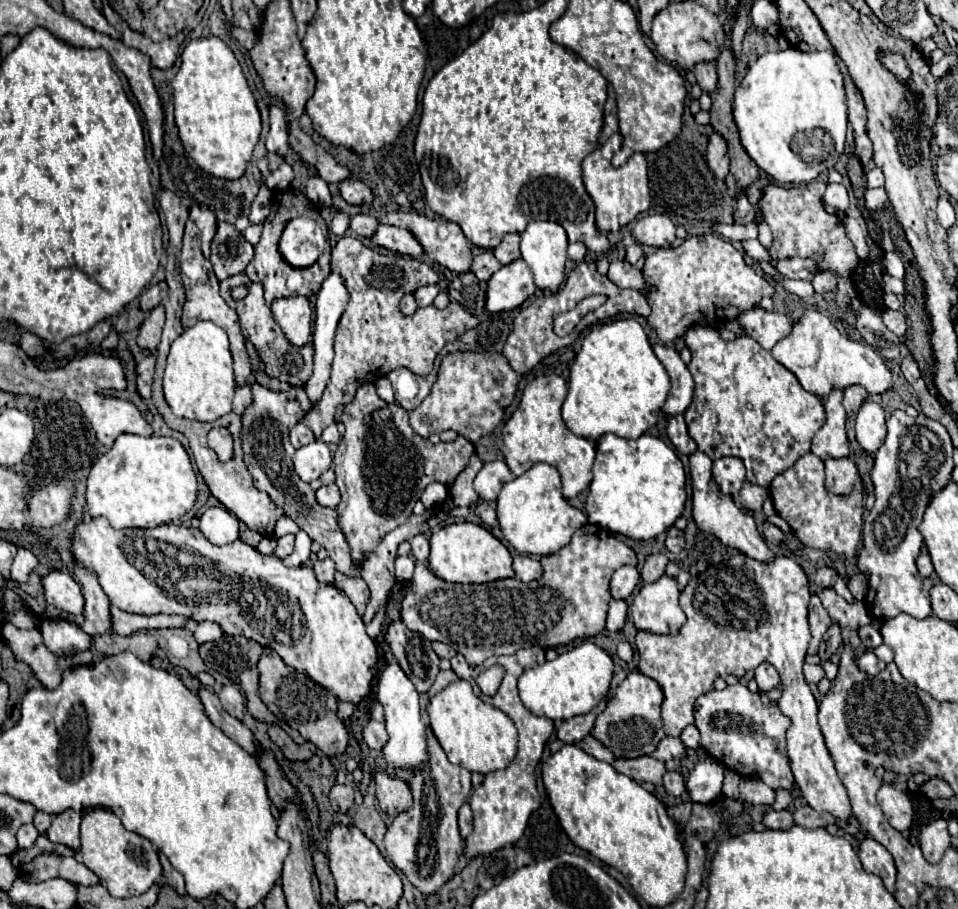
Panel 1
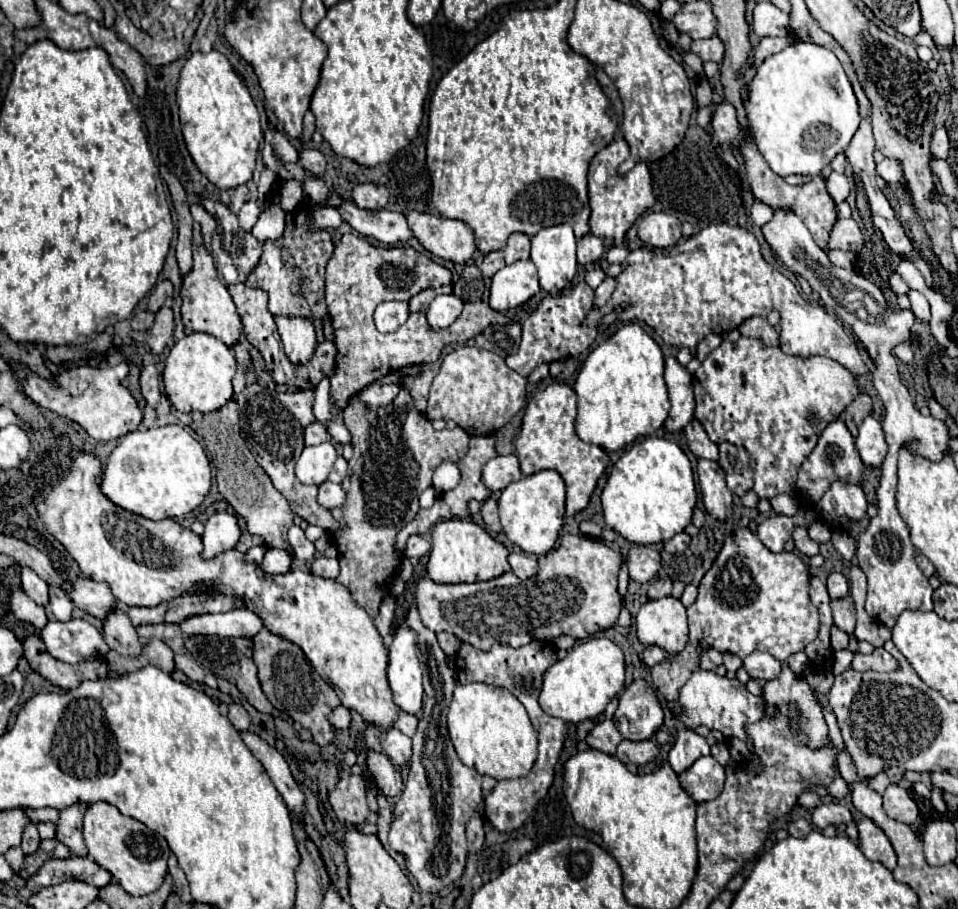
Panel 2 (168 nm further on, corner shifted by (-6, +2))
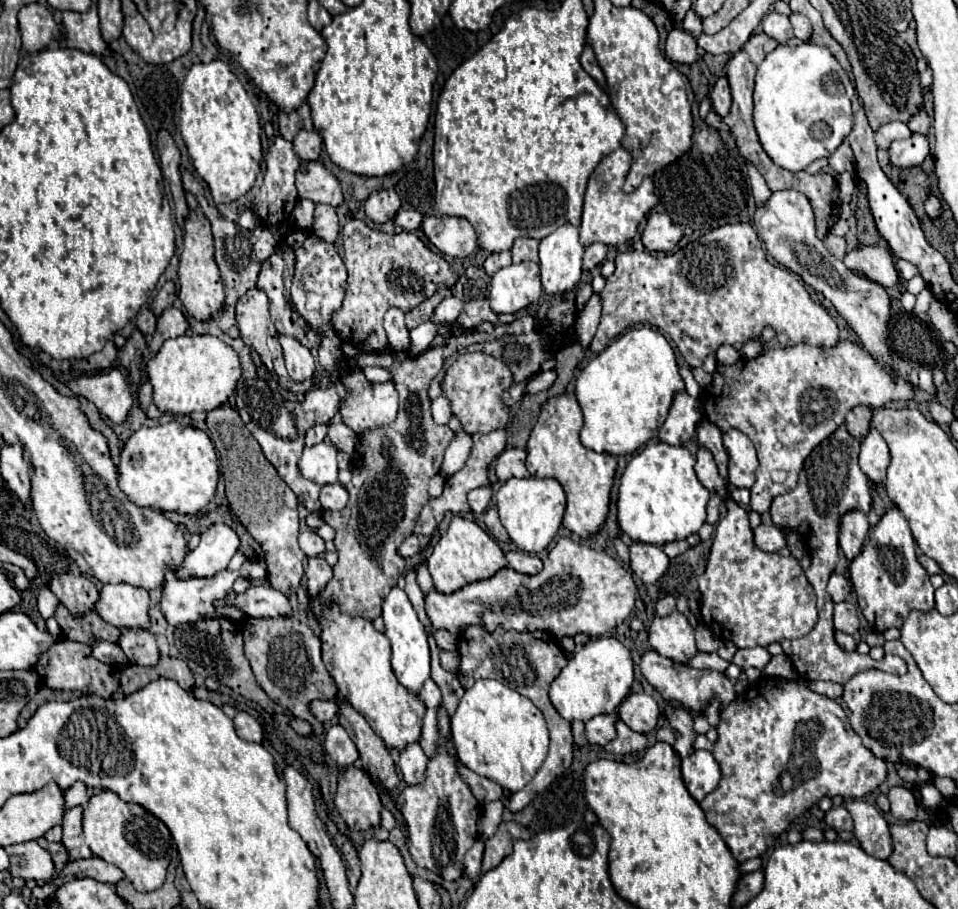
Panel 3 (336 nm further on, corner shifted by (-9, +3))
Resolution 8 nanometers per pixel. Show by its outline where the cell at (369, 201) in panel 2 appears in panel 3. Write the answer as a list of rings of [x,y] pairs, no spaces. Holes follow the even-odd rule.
[[[379,191],[365,201],[365,213],[373,223],[391,221],[401,207],[401,201],[395,191]]]

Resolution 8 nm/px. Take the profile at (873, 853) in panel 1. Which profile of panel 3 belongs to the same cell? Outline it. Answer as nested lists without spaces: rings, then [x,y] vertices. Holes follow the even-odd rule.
[[[847,801],[847,811],[855,823],[855,837],[861,843],[861,849],[877,859],[887,859],[891,855],[891,833],[889,825],[883,819],[883,813],[867,801]]]

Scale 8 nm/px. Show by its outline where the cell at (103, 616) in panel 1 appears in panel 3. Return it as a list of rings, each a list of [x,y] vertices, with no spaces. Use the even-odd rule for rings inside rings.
[[[127,629],[127,631],[123,631],[119,645],[125,651],[129,663],[153,667],[159,661],[159,649],[155,643],[155,635],[151,631]]]

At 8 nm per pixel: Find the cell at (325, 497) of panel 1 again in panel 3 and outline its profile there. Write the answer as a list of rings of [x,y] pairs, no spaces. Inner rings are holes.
[[[333,483],[333,485],[323,485],[321,493],[319,493],[319,501],[323,505],[323,509],[331,509],[331,511],[339,511],[347,505],[349,501],[349,493],[345,491],[345,487],[341,483]]]

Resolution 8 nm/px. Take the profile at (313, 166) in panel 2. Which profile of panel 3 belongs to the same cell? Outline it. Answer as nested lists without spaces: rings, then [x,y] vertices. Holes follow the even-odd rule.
[[[299,129],[293,145],[295,145],[295,153],[303,161],[315,161],[315,159],[319,159],[319,151],[321,151],[321,135],[317,131]]]

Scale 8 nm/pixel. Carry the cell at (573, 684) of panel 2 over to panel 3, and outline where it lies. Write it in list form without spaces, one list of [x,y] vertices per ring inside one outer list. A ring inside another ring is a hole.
[[[597,637],[597,639],[591,639],[587,645],[583,645],[579,651],[575,651],[571,655],[569,663],[563,667],[563,671],[559,673],[559,677],[551,683],[549,699],[551,699],[553,707],[559,711],[559,715],[563,719],[567,719],[567,721],[577,719],[577,721],[587,723],[595,715],[615,713],[615,709],[621,705],[621,701],[625,699],[625,695],[629,693],[631,685],[633,685],[633,661],[631,661],[631,653],[627,651],[627,647],[623,647],[613,637]]]

